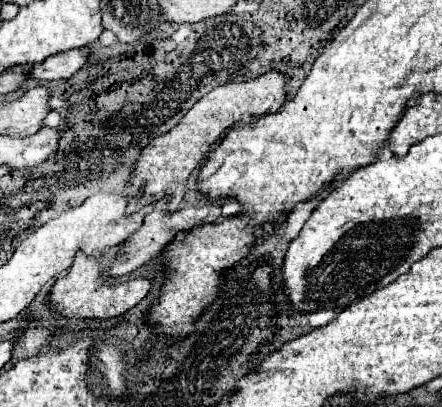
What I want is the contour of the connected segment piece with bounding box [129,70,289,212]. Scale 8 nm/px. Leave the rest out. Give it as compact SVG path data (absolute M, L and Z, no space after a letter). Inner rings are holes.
M269 70L253 80L247 82L229 82L223 84L209 94L205 94L185 116L183 120L171 128L169 132L157 136L155 140L149 142L149 146L143 150L139 160L135 162L133 178L131 178L131 192L129 192L129 212L137 212L149 202L161 200L165 196L171 198L171 208L175 208L185 192L187 192L187 182L193 172L193 160L201 158L201 162L207 158L207 154L213 150L215 142L221 138L225 130L229 130L235 122L239 120L249 120L251 116L259 116L265 112L275 112L277 106L285 102L285 88L289 84L289 76L279 70ZM143 186L143 196L135 200Z

